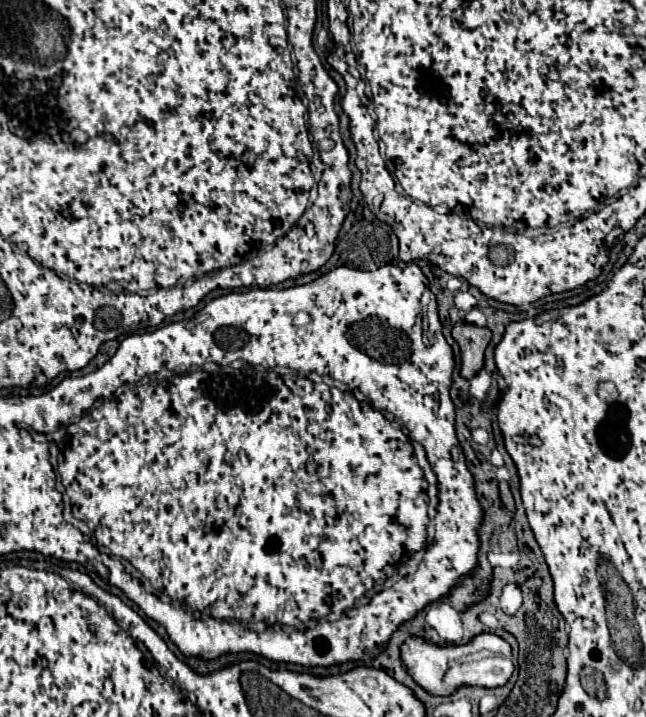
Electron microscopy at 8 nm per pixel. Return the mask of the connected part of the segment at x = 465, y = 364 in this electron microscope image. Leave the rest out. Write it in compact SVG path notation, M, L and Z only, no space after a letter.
M460 320L452 328L452 338L458 342L460 352L462 352L462 368L460 376L462 378L472 378L478 374L484 366L484 350L492 338L488 328L478 328L474 324L468 324Z

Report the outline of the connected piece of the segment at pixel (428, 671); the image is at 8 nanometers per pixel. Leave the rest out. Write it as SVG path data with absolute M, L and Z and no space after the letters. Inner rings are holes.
M492 632L476 634L466 644L448 646L438 646L420 636L412 636L400 646L400 658L414 682L432 696L450 696L462 686L498 688L504 686L514 672L510 644Z

